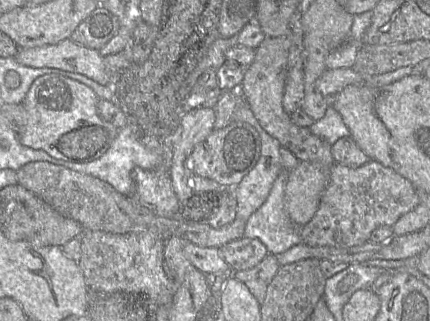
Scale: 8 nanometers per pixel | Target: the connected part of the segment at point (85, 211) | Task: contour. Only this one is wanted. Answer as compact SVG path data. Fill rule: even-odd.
M29 162L16 171L16 177L19 185L35 194L62 216L78 222L83 231L94 230L114 234L148 231L163 237L164 241L171 236L179 236L196 246L213 248L219 248L243 237L245 221L238 217L218 229L211 227L207 222L186 222L179 217L160 217L129 196L118 193L105 181L49 162Z

